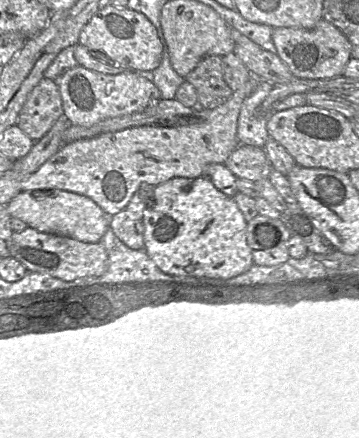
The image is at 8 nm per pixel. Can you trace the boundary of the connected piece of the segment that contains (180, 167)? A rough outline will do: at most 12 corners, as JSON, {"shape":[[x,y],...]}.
{"shape":[[258,80],[180,126],[62,144],[20,191],[113,216],[142,184],[198,178],[238,147]]}

